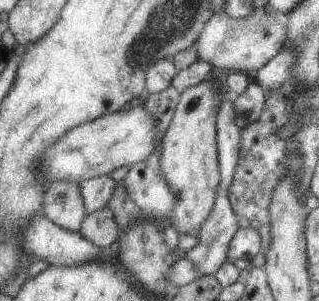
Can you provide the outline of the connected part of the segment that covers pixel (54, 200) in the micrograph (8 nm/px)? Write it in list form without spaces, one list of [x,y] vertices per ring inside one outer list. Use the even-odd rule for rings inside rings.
[[[66,180],[53,182],[46,196],[46,215],[69,230],[81,232],[89,216],[82,185]]]

